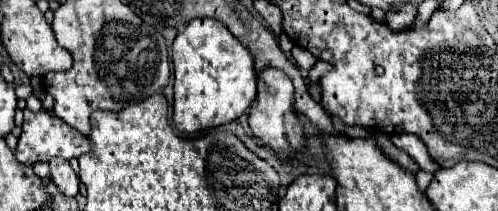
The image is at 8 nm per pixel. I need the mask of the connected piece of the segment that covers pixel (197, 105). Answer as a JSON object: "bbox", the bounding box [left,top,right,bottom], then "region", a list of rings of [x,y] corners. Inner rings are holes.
{"bbox":[172,19,256,133],"region":[[[192,19],[172,45],[174,61],[174,125],[184,133],[238,119],[256,99],[254,57],[228,27],[216,19]]]}

